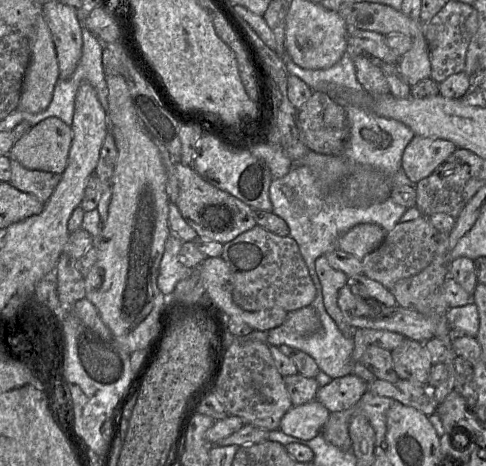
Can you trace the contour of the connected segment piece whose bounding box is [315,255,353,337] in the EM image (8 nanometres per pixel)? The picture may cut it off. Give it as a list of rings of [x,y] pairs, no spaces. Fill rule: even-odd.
[[[321,255],[315,261],[315,272],[322,288],[323,305],[326,313],[336,323],[344,336],[352,337],[353,329],[345,321],[337,302],[340,289],[347,283],[347,276],[341,271],[333,269],[325,255]]]

